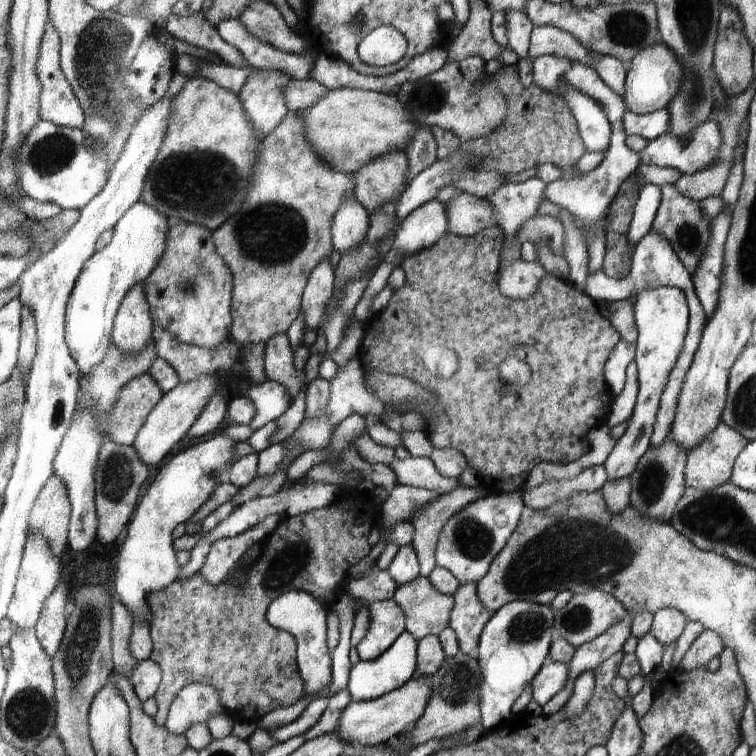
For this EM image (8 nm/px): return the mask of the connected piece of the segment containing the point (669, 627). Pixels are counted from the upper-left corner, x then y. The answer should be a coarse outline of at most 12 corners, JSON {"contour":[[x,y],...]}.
{"contour":[[675,608],[656,612],[649,631],[664,650],[688,620]]}

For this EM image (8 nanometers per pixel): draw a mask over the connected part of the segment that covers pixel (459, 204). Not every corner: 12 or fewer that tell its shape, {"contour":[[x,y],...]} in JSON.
{"contour":[[462,191],[445,205],[450,234],[498,226],[487,198]]}

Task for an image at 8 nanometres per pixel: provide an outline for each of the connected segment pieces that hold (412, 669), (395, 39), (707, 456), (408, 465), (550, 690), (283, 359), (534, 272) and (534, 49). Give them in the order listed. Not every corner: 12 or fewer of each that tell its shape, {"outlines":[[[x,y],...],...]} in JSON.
{"outlines":[[[408,630],[376,660],[351,666],[351,700],[374,700],[417,674]],[[382,25],[363,41],[362,56],[372,66],[402,60],[407,40]],[[726,423],[687,455],[687,486],[728,483],[749,440]],[[395,457],[387,465],[399,484],[434,490],[458,487],[430,457]],[[548,660],[531,682],[531,700],[543,707],[567,686],[568,664]],[[288,336],[265,345],[267,378],[296,398],[306,388],[296,370]],[[502,262],[498,289],[528,300],[546,274],[540,262]],[[534,25],[533,60],[558,56],[594,70],[596,56],[578,37],[556,26]]]}

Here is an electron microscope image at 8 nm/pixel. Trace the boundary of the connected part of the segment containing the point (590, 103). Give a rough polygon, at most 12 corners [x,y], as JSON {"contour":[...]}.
{"contour":[[562,84],[560,97],[579,124],[587,152],[608,150],[604,108]]}

